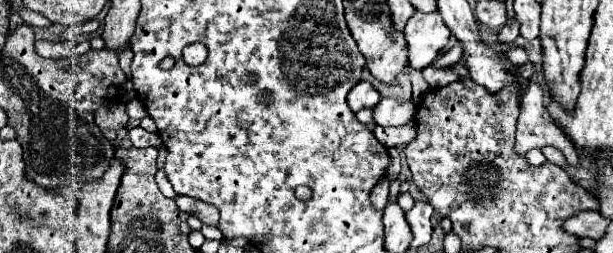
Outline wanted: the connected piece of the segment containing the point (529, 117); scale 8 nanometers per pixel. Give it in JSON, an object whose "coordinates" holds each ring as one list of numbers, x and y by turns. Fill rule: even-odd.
{"coordinates":[[529,82,529,88,523,96,523,110,517,122,515,134,515,154,527,154,531,148,539,146,555,146,559,148,571,166,579,166,577,150,573,148,571,140,563,134,563,130,551,120,545,108,545,88]]}

